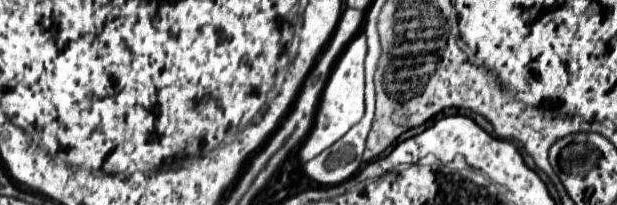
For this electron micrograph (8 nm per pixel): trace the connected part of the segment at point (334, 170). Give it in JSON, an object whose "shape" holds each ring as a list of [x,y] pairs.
{"shape":[[[371,80],[371,82],[365,82],[365,114],[361,118],[361,122],[357,122],[357,126],[353,126],[353,130],[349,130],[349,134],[345,134],[345,138],[341,138],[341,142],[335,142],[333,146],[329,146],[329,150],[323,150],[317,158],[313,158],[309,164],[305,164],[303,174],[307,178],[311,178],[313,182],[327,184],[327,186],[335,186],[335,184],[349,180],[361,168],[361,156],[365,150],[367,132],[371,130],[373,114],[375,114],[375,86]]]}

